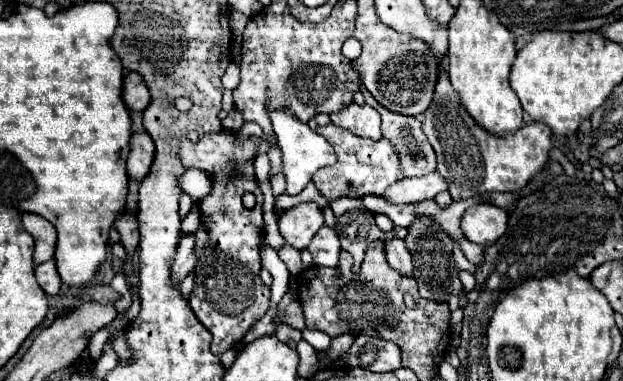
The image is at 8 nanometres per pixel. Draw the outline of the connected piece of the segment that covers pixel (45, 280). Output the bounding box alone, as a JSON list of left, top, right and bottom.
[36,259,62,295]

